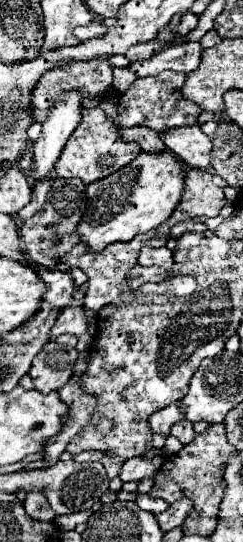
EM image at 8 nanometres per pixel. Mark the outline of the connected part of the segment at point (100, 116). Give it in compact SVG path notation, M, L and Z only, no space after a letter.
M97 107L83 109L83 119L79 127L71 133L69 141L65 143L61 157L57 159L57 165L55 165L55 173L57 177L65 177L65 179L79 177L83 183L89 185L93 181L99 181L119 171L127 163L131 163L139 153L141 153L141 147L137 143L125 143L121 139L117 125L113 125L113 121L109 121L101 109Z

